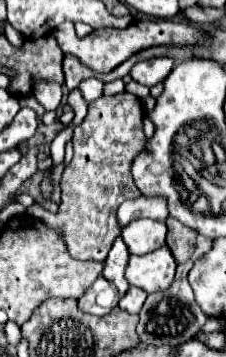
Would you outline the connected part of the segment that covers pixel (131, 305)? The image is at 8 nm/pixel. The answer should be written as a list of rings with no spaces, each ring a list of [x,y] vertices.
[[[131,286],[131,288],[127,290],[127,294],[121,298],[119,308],[125,310],[125,312],[129,312],[129,314],[139,314],[139,310],[141,310],[145,298],[147,298],[147,294],[145,294],[143,290]]]

